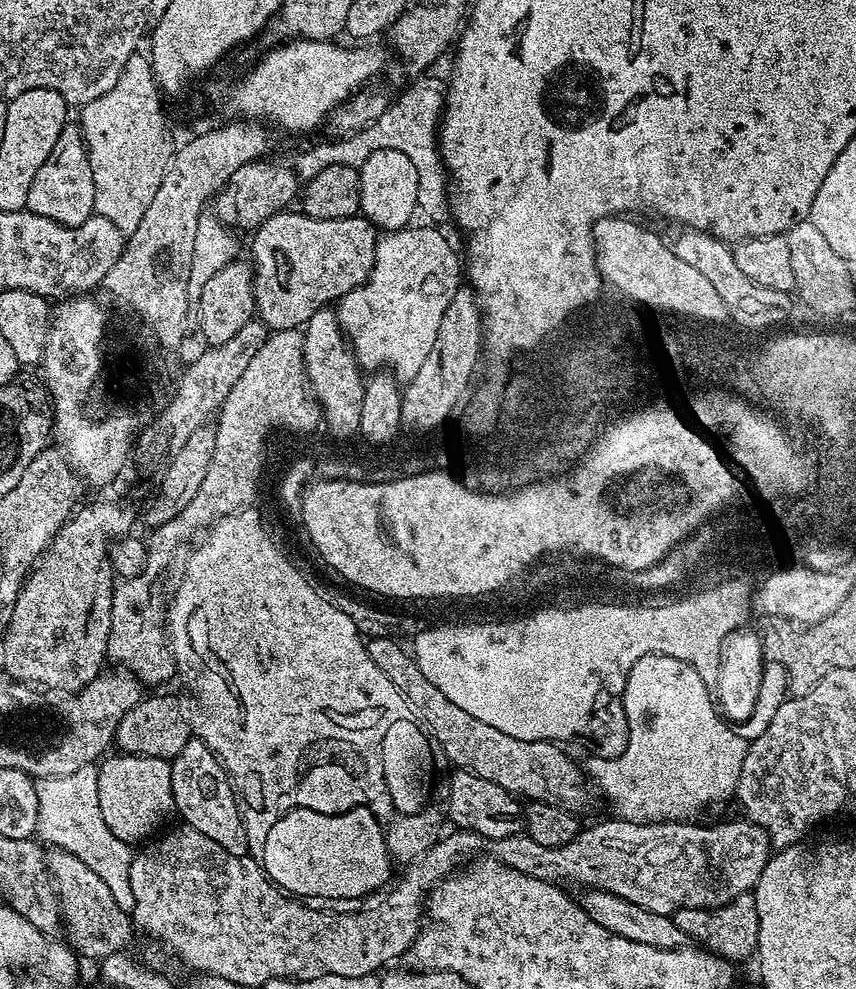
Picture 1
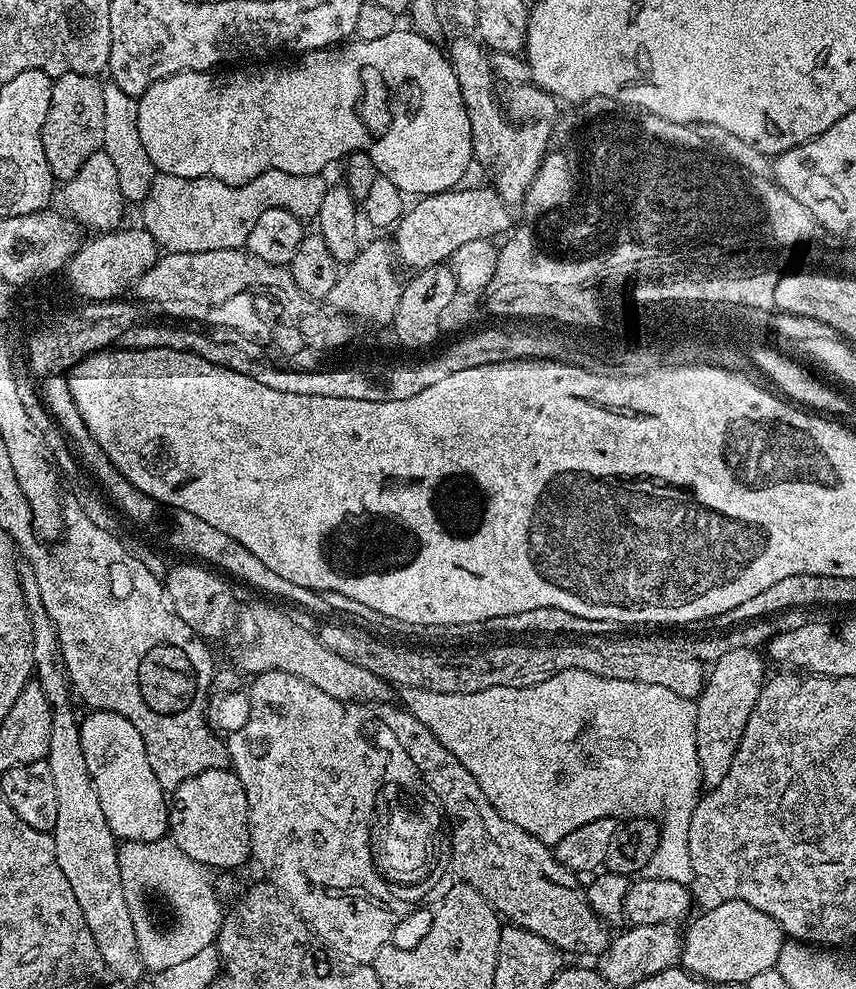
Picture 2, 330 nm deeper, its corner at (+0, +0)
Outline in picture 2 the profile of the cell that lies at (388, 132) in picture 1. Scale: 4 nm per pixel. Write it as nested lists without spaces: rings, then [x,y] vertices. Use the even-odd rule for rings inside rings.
[[[270,170],[266,174],[258,174],[245,184],[227,184],[221,180],[206,178],[178,178],[174,174],[157,174],[146,198],[142,201],[144,220],[142,226],[156,239],[157,245],[165,253],[169,252],[213,252],[214,250],[230,250],[244,248],[250,238],[250,230],[254,230],[254,222],[266,210],[285,208],[290,210],[302,222],[319,217],[322,198],[329,185],[316,176],[299,176],[286,174],[282,170]]]

